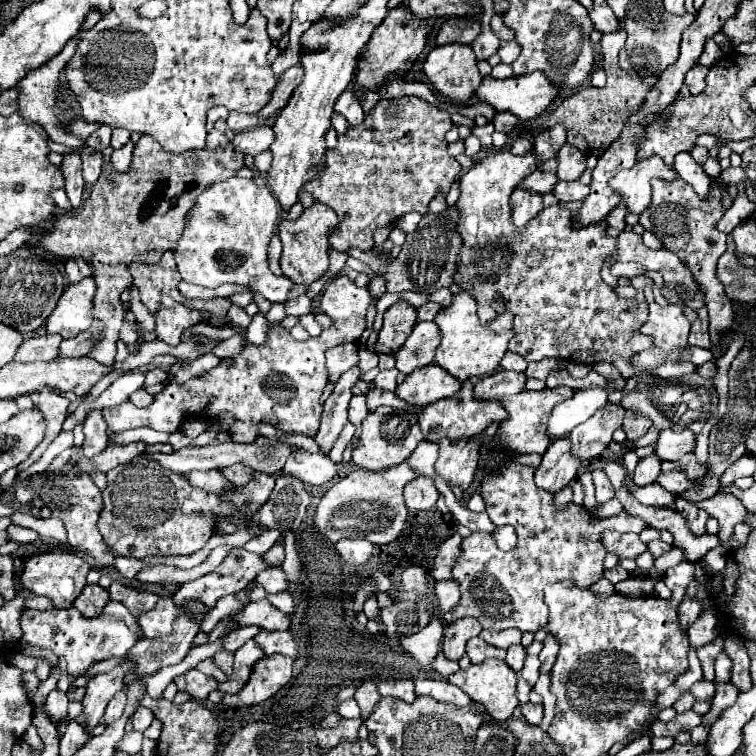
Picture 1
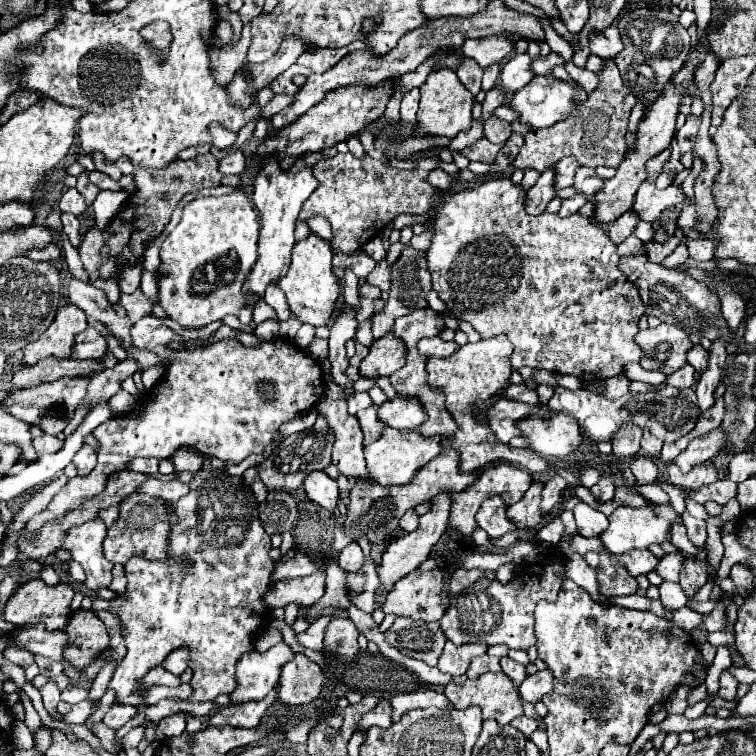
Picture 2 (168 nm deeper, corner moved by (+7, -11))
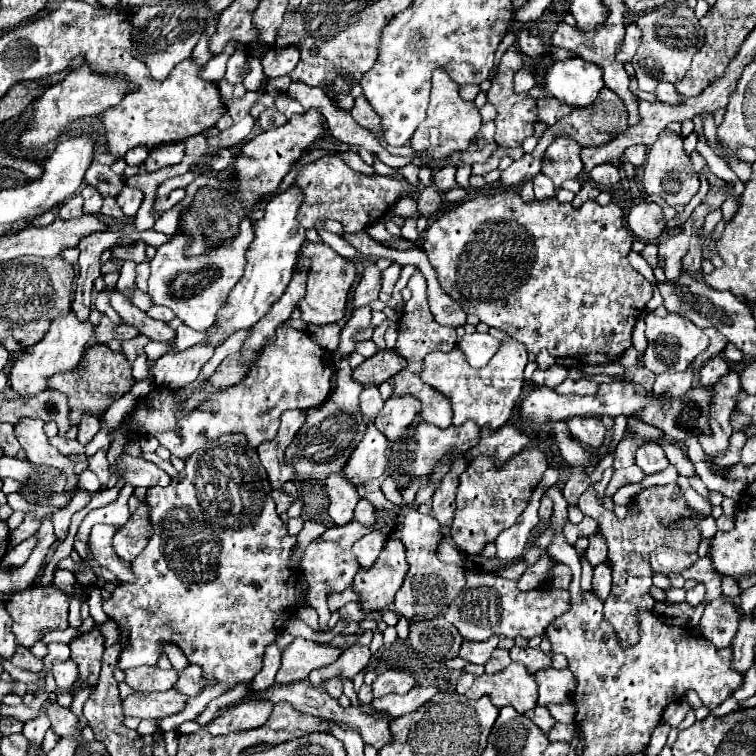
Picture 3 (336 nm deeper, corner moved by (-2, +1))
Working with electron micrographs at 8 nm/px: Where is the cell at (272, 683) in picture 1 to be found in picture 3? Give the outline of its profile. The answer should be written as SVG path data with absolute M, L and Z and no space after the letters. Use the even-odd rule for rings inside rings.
M242 700L234 706L222 710L210 724L208 732L212 736L220 736L226 732L240 732L246 728L262 726L272 712L272 704L268 700Z

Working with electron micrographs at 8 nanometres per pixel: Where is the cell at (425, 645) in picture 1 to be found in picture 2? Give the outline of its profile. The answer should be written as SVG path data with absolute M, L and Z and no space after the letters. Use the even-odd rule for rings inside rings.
M353 604L348 608L348 612L349 619L356 625L360 632L365 630L366 627L379 627L375 624L371 614L364 613Z

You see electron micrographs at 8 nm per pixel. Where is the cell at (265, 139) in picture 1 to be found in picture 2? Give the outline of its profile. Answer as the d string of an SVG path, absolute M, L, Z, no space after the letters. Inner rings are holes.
M241 150L225 156L223 160L219 160L219 172L223 176L229 176L229 174L239 174L241 170L245 168L245 154Z

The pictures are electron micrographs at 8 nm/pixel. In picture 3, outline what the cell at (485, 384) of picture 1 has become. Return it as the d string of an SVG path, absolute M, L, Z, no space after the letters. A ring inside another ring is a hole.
M554 364L552 368L548 370L536 370L534 376L532 376L532 384L534 386L546 386L546 388L556 388L564 378L566 378L566 372L568 368L566 366L560 366L560 364Z

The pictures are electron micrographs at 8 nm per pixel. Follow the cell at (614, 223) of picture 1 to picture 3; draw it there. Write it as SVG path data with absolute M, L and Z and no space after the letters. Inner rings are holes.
M648 202L630 208L626 216L626 226L630 232L634 232L634 236L644 242L650 242L664 232L666 220L662 216L662 208L656 202Z

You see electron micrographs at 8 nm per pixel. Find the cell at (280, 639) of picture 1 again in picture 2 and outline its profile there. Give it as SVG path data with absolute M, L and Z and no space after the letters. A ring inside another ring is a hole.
M295 654L291 662L285 664L281 672L281 686L277 696L285 704L309 704L319 698L325 686L325 676L317 664L307 656Z

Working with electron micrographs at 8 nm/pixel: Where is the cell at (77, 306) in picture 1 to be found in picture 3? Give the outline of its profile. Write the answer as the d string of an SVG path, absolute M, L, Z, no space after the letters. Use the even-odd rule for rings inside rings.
M68 312L64 316L58 316L58 320L52 320L44 338L38 344L34 344L32 348L24 350L14 360L14 364L10 368L10 386L22 396L32 396L32 394L46 390L48 388L48 384L46 384L48 376L76 368L76 364L80 362L80 358L84 354L86 342L92 338L92 328L94 326L90 320L82 322L82 320L78 320L78 316L74 312Z

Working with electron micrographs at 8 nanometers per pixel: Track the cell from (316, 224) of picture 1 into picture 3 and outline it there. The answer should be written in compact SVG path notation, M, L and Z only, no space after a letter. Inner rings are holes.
M306 240L298 252L298 262L304 260L310 260L310 268L306 270L306 294L300 300L302 320L306 324L332 324L344 318L348 292L356 280L354 264L338 256L326 242L310 242L310 240Z

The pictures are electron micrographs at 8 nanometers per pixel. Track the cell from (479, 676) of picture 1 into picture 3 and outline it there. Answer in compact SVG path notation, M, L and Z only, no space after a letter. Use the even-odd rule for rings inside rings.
M512 662L496 674L476 676L462 672L456 684L456 692L460 696L480 698L488 694L494 706L514 706L518 712L526 712L536 706L536 688L534 676L518 662Z

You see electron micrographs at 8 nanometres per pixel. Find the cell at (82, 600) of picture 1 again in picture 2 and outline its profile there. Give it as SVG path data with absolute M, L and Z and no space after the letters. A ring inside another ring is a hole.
M77 610L67 626L67 648L77 652L63 652L65 660L73 668L87 668L109 646L105 624L91 610Z

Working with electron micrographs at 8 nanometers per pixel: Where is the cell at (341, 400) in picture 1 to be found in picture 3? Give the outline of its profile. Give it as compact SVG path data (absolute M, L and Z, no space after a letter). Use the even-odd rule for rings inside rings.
M368 266L362 274L362 280L358 282L354 290L352 306L360 308L360 306L370 304L372 300L378 298L378 292L380 292L380 272L376 270L376 266Z

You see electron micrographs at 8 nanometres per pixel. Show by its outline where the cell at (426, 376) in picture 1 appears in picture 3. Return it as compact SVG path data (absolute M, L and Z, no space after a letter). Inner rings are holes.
M392 394L384 402L384 408L376 416L374 424L390 442L394 442L406 436L406 430L418 418L418 412L420 412L420 404L418 400L414 400L414 396Z

